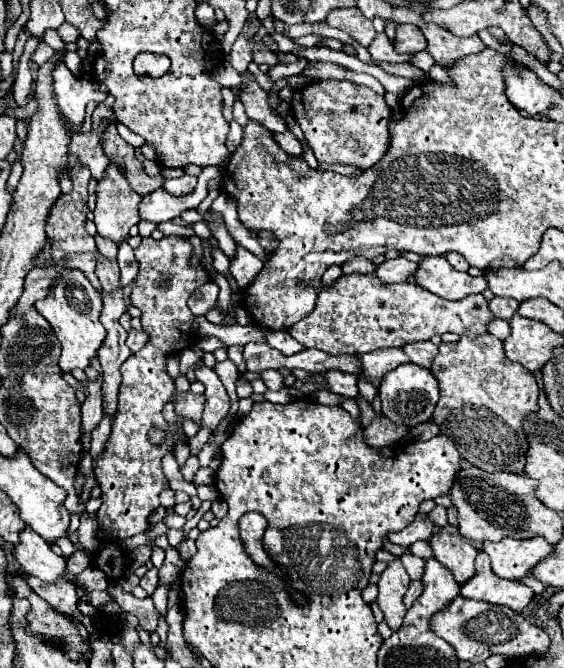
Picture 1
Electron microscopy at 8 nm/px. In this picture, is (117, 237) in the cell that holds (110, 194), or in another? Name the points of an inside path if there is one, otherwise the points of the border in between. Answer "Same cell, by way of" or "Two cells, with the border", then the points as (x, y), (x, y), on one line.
Same cell, by way of (111, 215)

